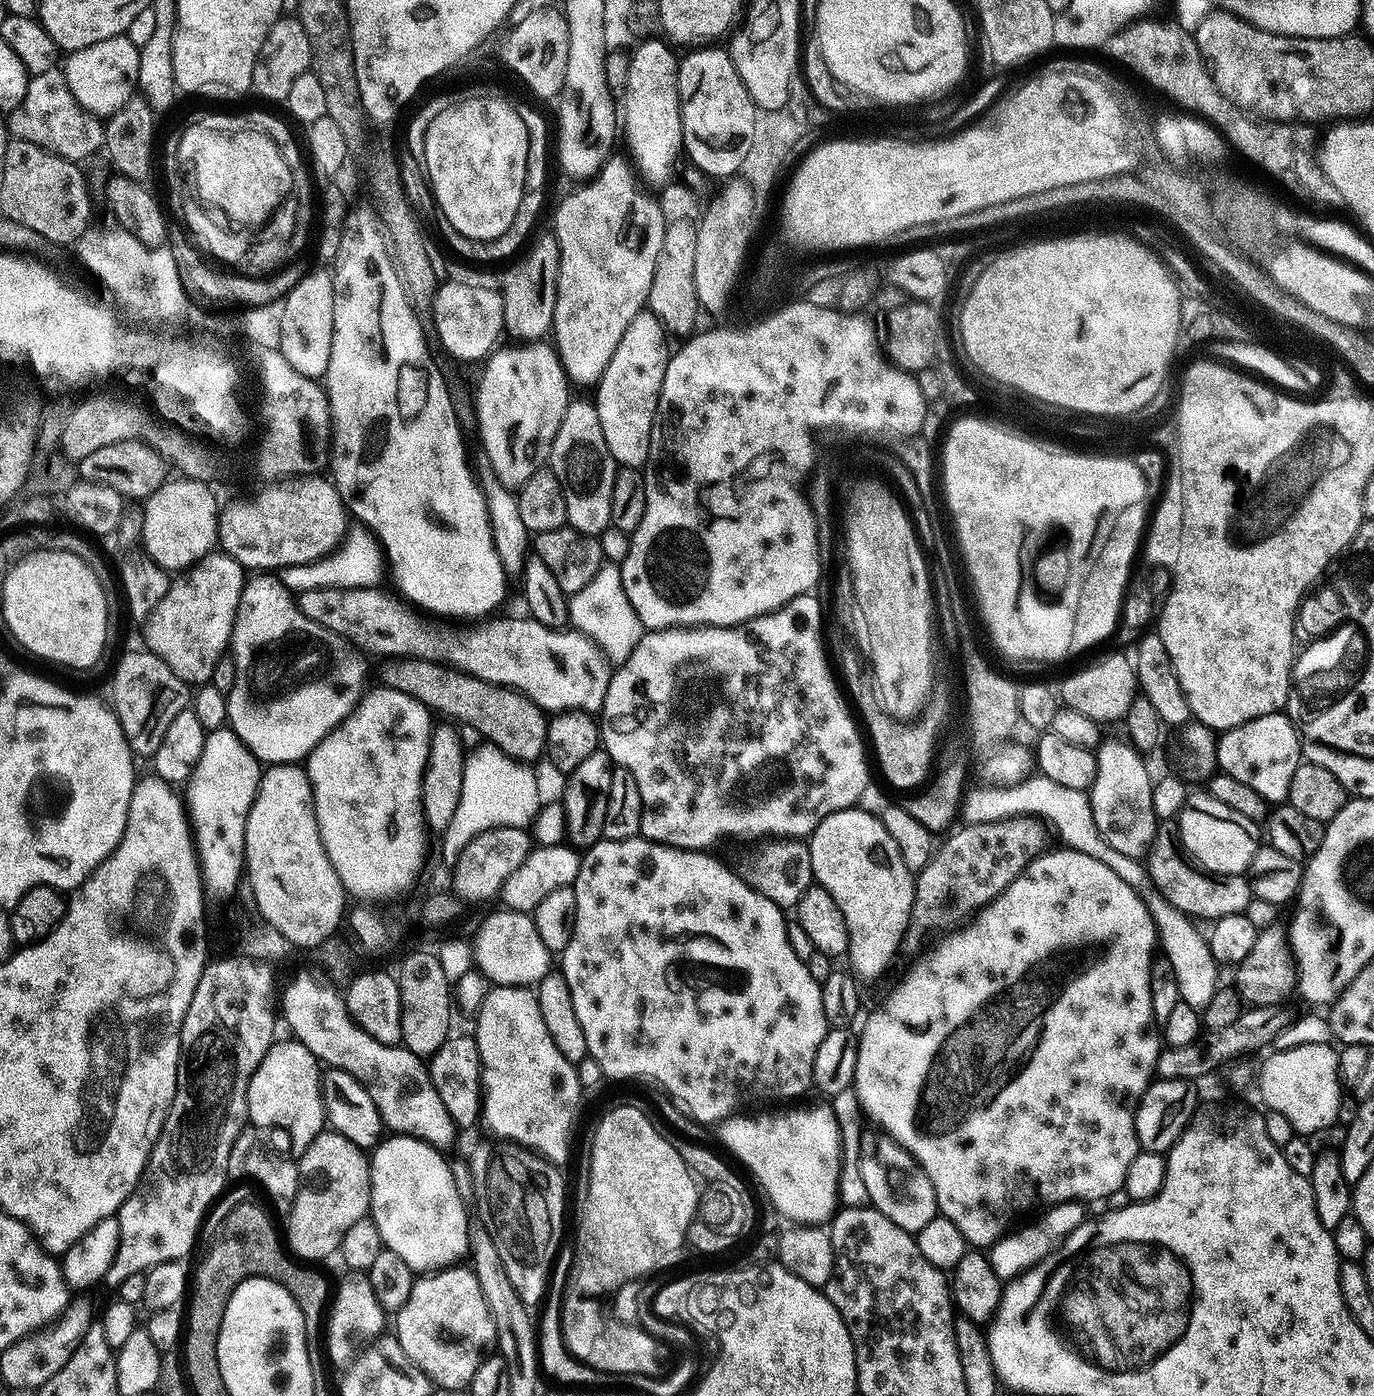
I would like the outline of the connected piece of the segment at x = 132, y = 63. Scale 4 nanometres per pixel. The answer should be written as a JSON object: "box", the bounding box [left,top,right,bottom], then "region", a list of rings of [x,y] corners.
{"box":[62,35,140,118],"region":[[[127,35],[106,38],[106,42],[94,42],[94,46],[86,46],[77,52],[67,53],[62,71],[70,94],[79,102],[85,112],[91,112],[93,116],[107,118],[123,106],[129,96],[134,92],[134,77],[140,68],[140,49],[133,47]]]}

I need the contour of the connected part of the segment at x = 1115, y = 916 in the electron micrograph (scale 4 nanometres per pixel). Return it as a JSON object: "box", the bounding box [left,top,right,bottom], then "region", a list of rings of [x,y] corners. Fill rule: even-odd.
{"box":[852,846,1162,1250],"region":[[[1060,846],[1057,852],[1045,851],[1043,854],[1037,855],[1024,867],[1018,879],[1010,882],[1010,886],[1006,886],[1006,890],[1001,892],[999,896],[995,896],[985,908],[979,909],[975,913],[974,919],[967,926],[943,937],[935,945],[936,953],[925,962],[924,968],[920,968],[917,972],[912,972],[896,990],[889,996],[888,1001],[869,1018],[864,1024],[864,1029],[860,1032],[860,1040],[856,1044],[856,1072],[852,1076],[852,1084],[856,1097],[860,1100],[860,1106],[865,1117],[868,1116],[876,1124],[881,1124],[902,1147],[905,1148],[907,1155],[913,1160],[920,1163],[920,1168],[930,1178],[930,1182],[934,1186],[934,1194],[936,1195],[936,1206],[941,1217],[949,1219],[964,1236],[965,1241],[969,1245],[975,1246],[977,1249],[984,1250],[996,1243],[1001,1236],[1009,1231],[1012,1219],[1019,1214],[1023,1208],[1028,1208],[1031,1204],[1036,1204],[1041,1200],[1044,1206],[1053,1204],[1061,1204],[1066,1200],[1078,1200],[1081,1202],[1089,1202],[1088,1200],[1104,1200],[1107,1201],[1113,1194],[1121,1191],[1126,1178],[1126,1170],[1130,1170],[1130,1162],[1134,1162],[1136,1153],[1141,1151],[1141,1146],[1136,1141],[1136,1121],[1134,1119],[1134,1109],[1140,1099],[1140,1095],[1148,1088],[1150,1081],[1154,1076],[1156,1067],[1156,1057],[1160,1055],[1162,1044],[1159,1039],[1152,1037],[1153,1022],[1151,1010],[1151,976],[1154,959],[1152,955],[1158,952],[1158,935],[1154,918],[1151,917],[1150,910],[1145,904],[1145,897],[1139,892],[1136,892],[1110,870],[1103,862],[1098,862],[1095,858],[1090,858],[1089,855],[1080,853],[1076,849]]]}

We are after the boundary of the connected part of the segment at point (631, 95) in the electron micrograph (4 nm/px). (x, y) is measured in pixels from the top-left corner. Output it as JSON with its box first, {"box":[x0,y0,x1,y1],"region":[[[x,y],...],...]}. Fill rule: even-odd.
{"box":[622,38,684,180],"region":[[[647,38],[641,39],[632,56],[628,60],[628,70],[626,73],[626,84],[628,89],[624,92],[624,106],[622,102],[622,132],[628,135],[628,144],[632,147],[632,152],[636,155],[635,163],[640,163],[639,171],[649,176],[652,180],[669,179],[668,170],[672,166],[672,159],[684,147],[684,135],[682,134],[682,124],[680,122],[680,95],[678,94],[678,82],[676,81],[676,69],[678,67],[678,56],[671,52],[663,39]]]}

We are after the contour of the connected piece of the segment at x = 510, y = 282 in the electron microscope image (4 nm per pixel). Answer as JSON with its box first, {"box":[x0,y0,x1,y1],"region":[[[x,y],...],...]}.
{"box":[503,239,558,342],"region":[[[553,239],[540,240],[525,260],[517,259],[504,276],[504,325],[503,331],[512,335],[516,342],[536,342],[549,335],[552,326],[555,300],[555,273],[558,249]]]}

